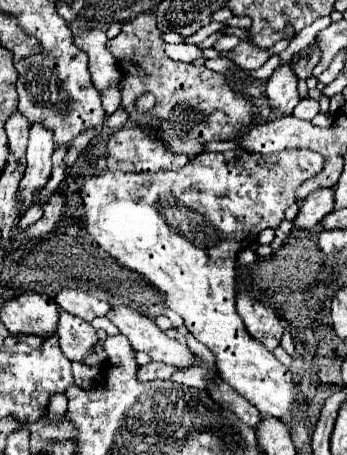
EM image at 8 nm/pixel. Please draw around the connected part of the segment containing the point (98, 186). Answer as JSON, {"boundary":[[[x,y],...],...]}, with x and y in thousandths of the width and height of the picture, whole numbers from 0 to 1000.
{"boundary":[[[689,325],[677,330],[654,330],[654,334],[579,334],[568,338],[562,347],[550,347],[539,356],[539,365],[516,369],[516,374],[458,374],[458,378],[412,378],[412,382],[378,382],[378,378],[303,378],[291,387],[268,387],[268,374],[262,374],[262,360],[233,347],[228,352],[228,365],[233,365],[233,435],[239,435],[239,448],[245,448],[245,475],[251,475],[251,510],[274,523],[274,532],[308,554],[320,558],[326,567],[337,567],[337,576],[395,602],[406,602],[447,637],[470,642],[476,646],[476,668],[481,677],[493,677],[499,686],[510,686],[539,725],[562,738],[562,747],[573,747],[579,756],[591,756],[608,778],[620,782],[620,804],[637,822],[637,831],[648,840],[660,840],[695,870],[706,870],[729,892],[741,892],[741,901],[758,910],[758,914],[793,914],[793,919],[821,919],[833,910],[844,910],[850,901],[873,897],[879,901],[879,888],[862,884],[862,870],[856,870],[856,848],[844,844],[839,835],[839,818],[810,800],[798,796],[798,787],[787,782],[787,774],[775,774],[752,752],[741,752],[735,743],[718,743],[718,734],[706,734],[706,716],[689,699],[689,690],[677,686],[677,576],[683,576],[683,558],[723,541],[746,510],[764,505],[764,501],[793,501],[810,492],[816,484],[816,466],[850,444],[844,426],[856,418],[856,409],[867,409],[867,400],[890,396],[896,387],[919,382],[931,374],[931,343],[919,334],[902,334],[902,330],[873,330],[873,325],[850,325],[850,330],[810,330],[810,334],[793,334],[793,338],[723,338],[723,334],[700,334]]]}

